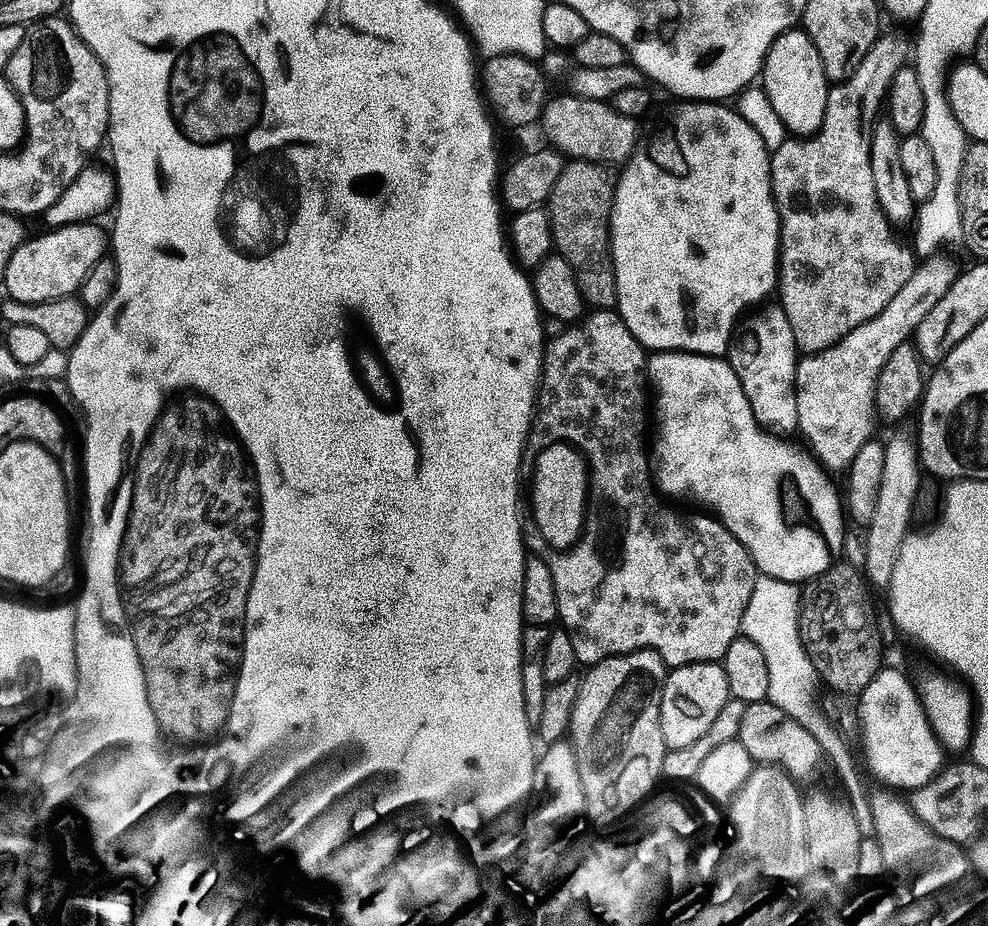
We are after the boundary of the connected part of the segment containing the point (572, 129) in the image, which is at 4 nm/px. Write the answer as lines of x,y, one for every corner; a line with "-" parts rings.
575,94
567,95
560,96
556,100
557,106
564,108
564,117
544,128
545,134
548,135
547,143
572,160
589,160
595,164
609,166
620,166
631,160
641,143
641,125
618,114
618,110
612,107
611,103
602,100
584,100

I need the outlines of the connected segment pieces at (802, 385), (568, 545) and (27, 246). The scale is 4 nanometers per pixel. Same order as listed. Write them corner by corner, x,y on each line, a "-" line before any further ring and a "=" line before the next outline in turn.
929,259
925,263
928,264
925,268
924,265
917,267
910,282
906,282
902,294
898,294
898,298
894,298
894,302
890,302
890,306
886,306
886,310
882,310
878,318
866,322
866,326
858,326
858,330
851,332
845,340
838,342
830,350
805,355
799,361
796,380
800,424
798,432
799,435
804,435
803,443
810,449
811,455
829,473
847,473
854,458
858,458
858,450
862,450
862,446
869,444
877,435
877,384
883,368
900,346
909,343
915,337
916,328
922,326
922,318
926,318
926,314
930,314
930,310
934,310
936,303
948,293
955,277
956,272
944,268
943,262
938,259
=
550,444
540,451
532,476
534,522
549,549
568,551
580,540
587,520
590,487
587,460
570,444
=
99,223
68,224
65,228
45,231
45,236
33,235
21,248
16,251
14,258
10,258
2,284
8,287
7,295
11,299
23,304
45,304
51,300
65,300
67,296
76,296
86,282
90,270
98,266
98,262
105,259
110,248
110,236
107,231
99,228

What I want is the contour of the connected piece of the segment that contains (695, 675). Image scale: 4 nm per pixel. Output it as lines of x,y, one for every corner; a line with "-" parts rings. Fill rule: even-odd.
723,663
691,664
685,668
671,669
662,694
662,738
666,738
668,749
685,748
698,742
698,738
704,738
706,730
714,726
728,699
730,697

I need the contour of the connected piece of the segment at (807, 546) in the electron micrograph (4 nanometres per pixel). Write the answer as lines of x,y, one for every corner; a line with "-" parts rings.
657,352
648,357
648,379
654,389
654,416
660,419
660,425
654,428
654,480
659,491
665,497
673,496
676,500
697,500
705,504
718,517
721,524
734,533
738,542
742,542
745,550
752,555
757,573
781,580
787,584
803,585
809,580
819,578
827,568
832,567
834,557
832,548
840,552
844,548
844,520
846,524
846,504
842,499
842,492
832,485
833,477
803,447
795,448
787,444
787,439
773,434
761,427
756,420
754,410
743,393
742,383
738,375
731,368
729,361
714,356
693,356
691,352

